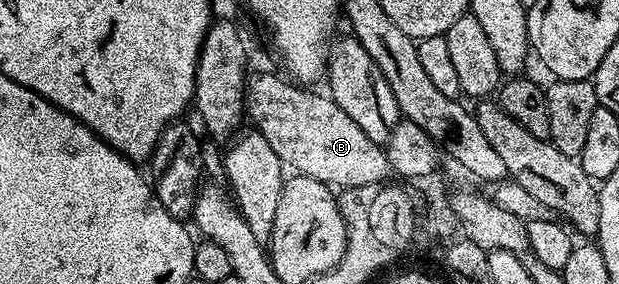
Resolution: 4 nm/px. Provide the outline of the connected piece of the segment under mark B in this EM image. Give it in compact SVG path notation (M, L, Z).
M251 72L249 74L247 83L246 83L246 112L245 116L248 118L249 124L250 121L253 128L260 135L264 135L264 139L268 139L269 145L272 147L272 151L276 151L276 155L280 155L280 159L282 160L283 166L289 167L290 165L295 174L301 175L303 177L311 177L312 179L316 179L320 183L324 183L325 185L331 187L337 187L339 190L344 190L350 187L364 187L365 184L376 184L381 186L383 182L387 180L386 176L391 176L392 170L390 164L388 163L388 159L386 158L386 150L381 145L377 145L375 141L372 139L368 139L368 135L364 135L364 131L360 131L360 127L356 127L356 122L352 120L352 115L344 115L344 111L340 111L340 107L334 102L333 99L330 98L325 92L322 93L310 93L314 91L307 91L302 87L293 87L294 89L290 89L287 93L278 93L274 98L270 101L270 106L266 109L266 89L270 89L276 84L278 81L278 77L274 73L254 73Z

